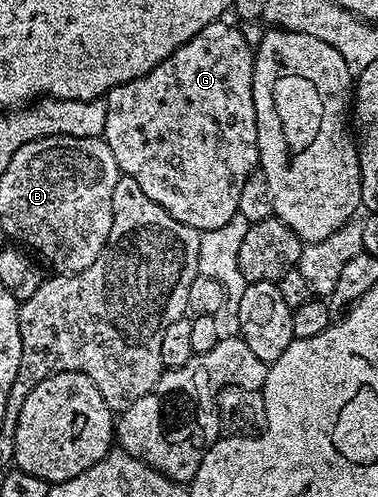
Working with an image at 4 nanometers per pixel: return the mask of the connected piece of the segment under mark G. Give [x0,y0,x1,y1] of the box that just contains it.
[102,19,259,234]

